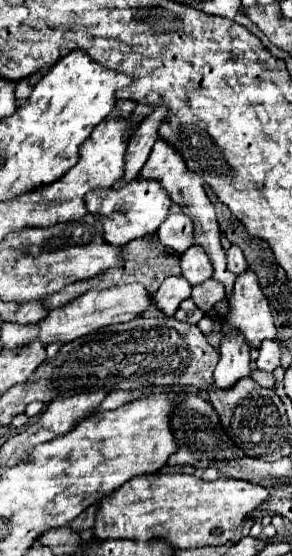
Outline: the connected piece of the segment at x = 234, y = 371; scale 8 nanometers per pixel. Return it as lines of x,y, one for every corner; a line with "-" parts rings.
230,330
222,336
218,352
220,360
214,370
214,384
218,388
230,388
240,378
250,376
248,344
244,342
244,338
240,338
238,330

